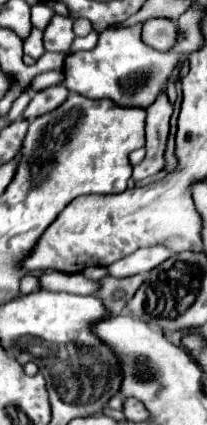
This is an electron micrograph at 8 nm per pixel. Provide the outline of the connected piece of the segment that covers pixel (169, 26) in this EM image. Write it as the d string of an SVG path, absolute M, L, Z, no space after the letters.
M154 18L154 20L146 20L144 28L142 28L142 40L156 48L156 50L170 50L176 44L176 36L178 36L178 26L176 20L166 20L166 18Z

